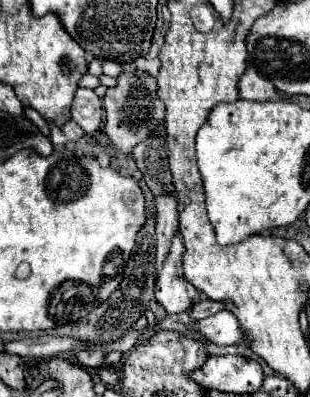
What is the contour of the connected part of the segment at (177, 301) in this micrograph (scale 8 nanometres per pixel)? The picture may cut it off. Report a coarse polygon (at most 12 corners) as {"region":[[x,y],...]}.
{"region":[[174,236],[158,272],[156,300],[168,314],[198,298],[182,276],[182,238]]}

